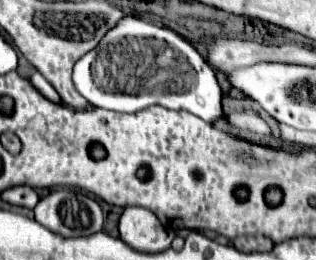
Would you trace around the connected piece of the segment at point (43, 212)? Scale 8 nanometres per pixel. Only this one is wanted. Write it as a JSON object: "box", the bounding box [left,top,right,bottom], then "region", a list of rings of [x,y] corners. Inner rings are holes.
{"box":[36,189,104,237],"region":[[[58,189],[38,201],[36,221],[62,237],[84,237],[98,233],[104,223],[98,201],[68,189]]]}

